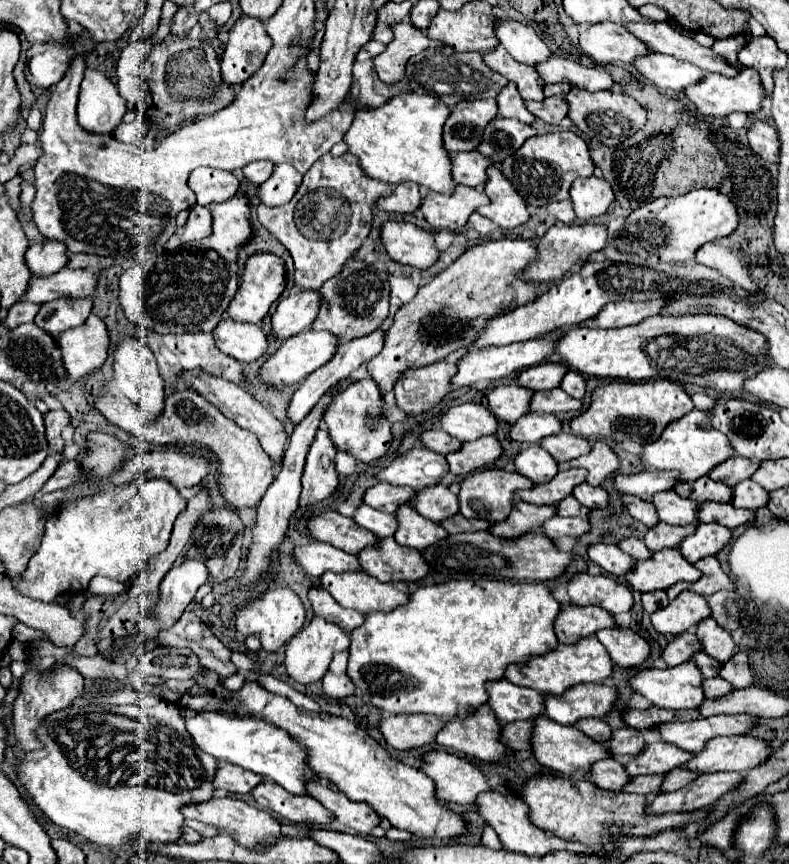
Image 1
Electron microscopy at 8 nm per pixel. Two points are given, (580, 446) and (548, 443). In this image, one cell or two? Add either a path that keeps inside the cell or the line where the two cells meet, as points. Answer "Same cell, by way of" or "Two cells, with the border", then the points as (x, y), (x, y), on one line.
Same cell, by way of (564, 443)

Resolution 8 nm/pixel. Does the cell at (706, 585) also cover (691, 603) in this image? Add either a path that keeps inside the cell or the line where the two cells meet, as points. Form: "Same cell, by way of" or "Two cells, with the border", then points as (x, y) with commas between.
Two cells, with the border (670, 601), (675, 600), (675, 598), (679, 596), (681, 592), (686, 591), (696, 592), (697, 594), (708, 597)

